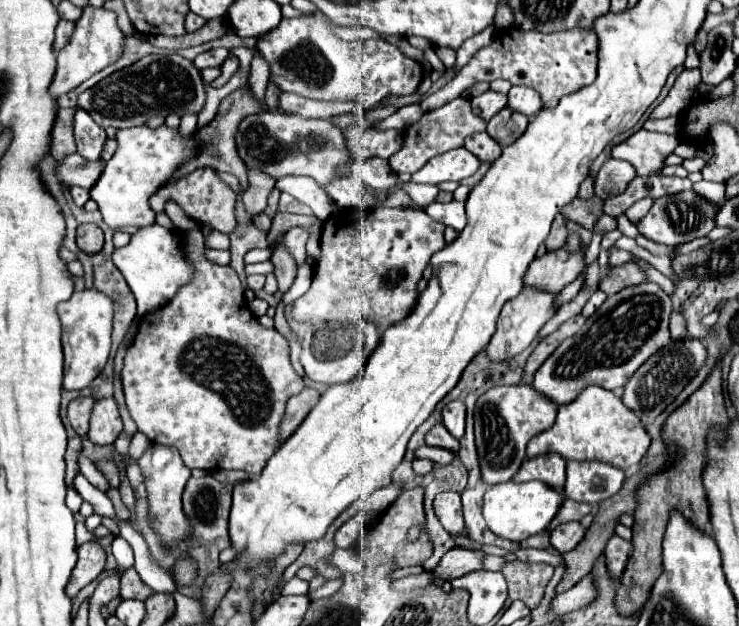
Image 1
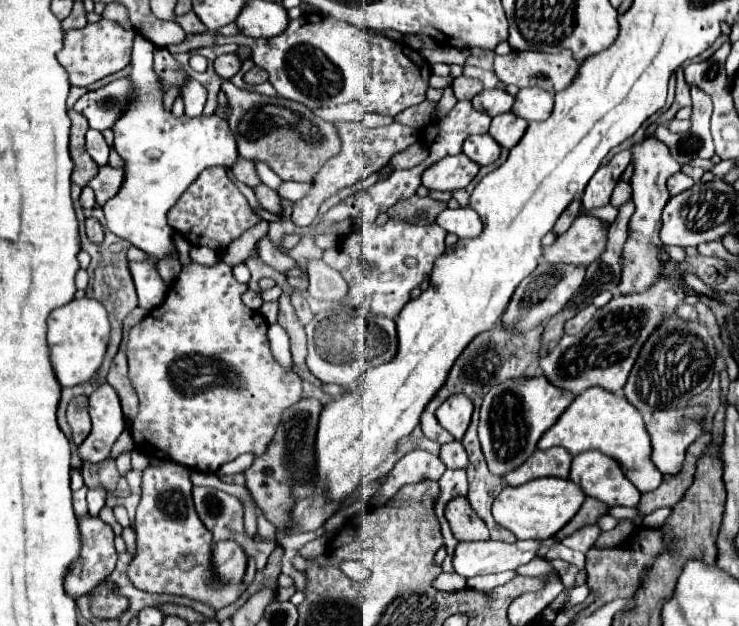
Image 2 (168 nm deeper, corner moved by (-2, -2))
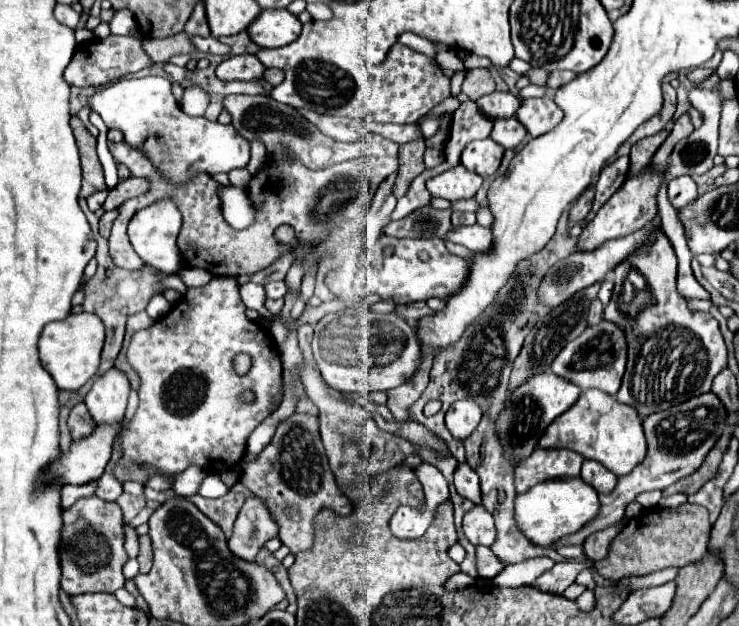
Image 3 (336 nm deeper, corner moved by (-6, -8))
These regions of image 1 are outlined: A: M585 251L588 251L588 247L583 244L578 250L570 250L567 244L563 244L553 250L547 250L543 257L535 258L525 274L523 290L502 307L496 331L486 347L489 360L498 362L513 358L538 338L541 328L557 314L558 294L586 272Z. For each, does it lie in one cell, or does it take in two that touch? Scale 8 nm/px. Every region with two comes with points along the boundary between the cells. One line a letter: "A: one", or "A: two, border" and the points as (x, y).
A: two, border (524, 286), (534, 286), (557, 294)

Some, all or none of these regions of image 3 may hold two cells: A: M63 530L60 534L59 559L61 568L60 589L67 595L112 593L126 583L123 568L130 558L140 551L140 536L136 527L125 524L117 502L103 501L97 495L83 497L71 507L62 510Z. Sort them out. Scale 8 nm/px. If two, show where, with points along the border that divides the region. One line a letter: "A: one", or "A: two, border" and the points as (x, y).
A: two, border (126, 524), (123, 527), (123, 547), (130, 557)

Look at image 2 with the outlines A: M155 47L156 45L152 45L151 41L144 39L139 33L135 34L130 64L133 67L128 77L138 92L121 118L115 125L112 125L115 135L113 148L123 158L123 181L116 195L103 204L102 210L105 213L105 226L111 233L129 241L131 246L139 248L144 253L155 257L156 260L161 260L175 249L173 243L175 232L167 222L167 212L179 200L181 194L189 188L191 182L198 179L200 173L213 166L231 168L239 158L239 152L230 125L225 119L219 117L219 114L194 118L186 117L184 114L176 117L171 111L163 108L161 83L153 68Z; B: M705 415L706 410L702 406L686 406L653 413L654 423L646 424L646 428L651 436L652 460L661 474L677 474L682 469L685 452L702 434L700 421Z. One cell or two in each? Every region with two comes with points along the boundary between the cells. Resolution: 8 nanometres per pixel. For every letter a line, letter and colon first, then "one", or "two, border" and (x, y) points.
A: one
B: one

